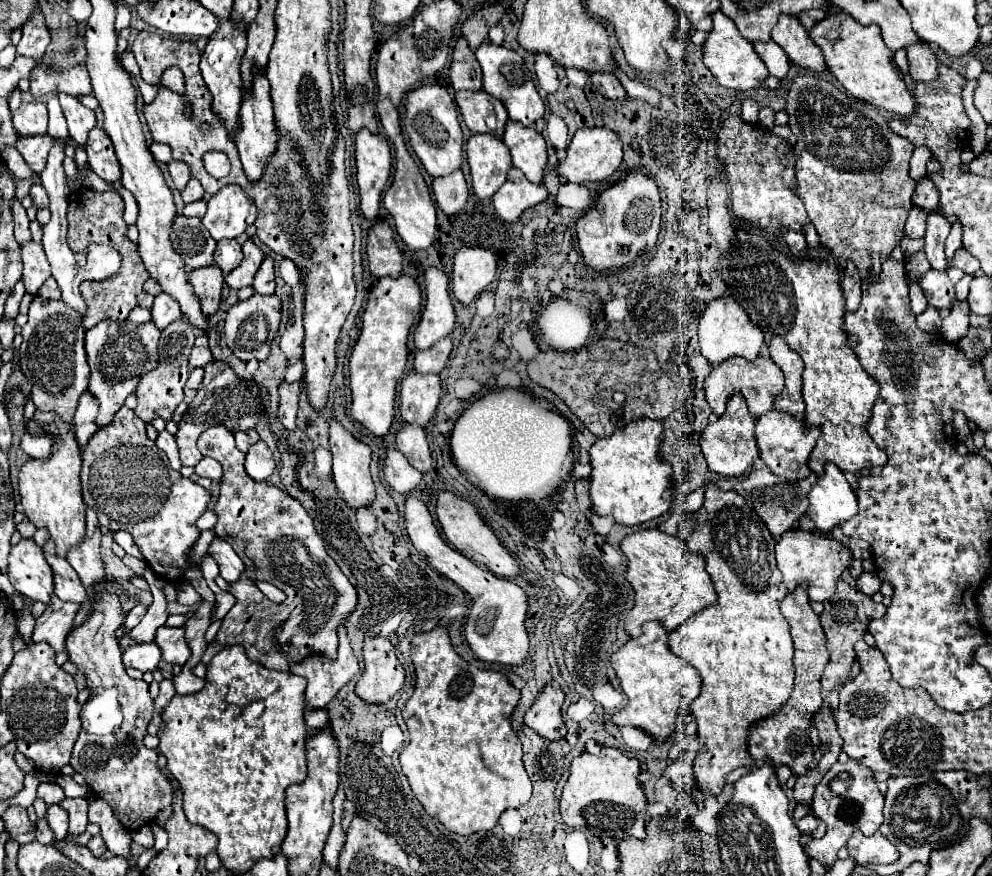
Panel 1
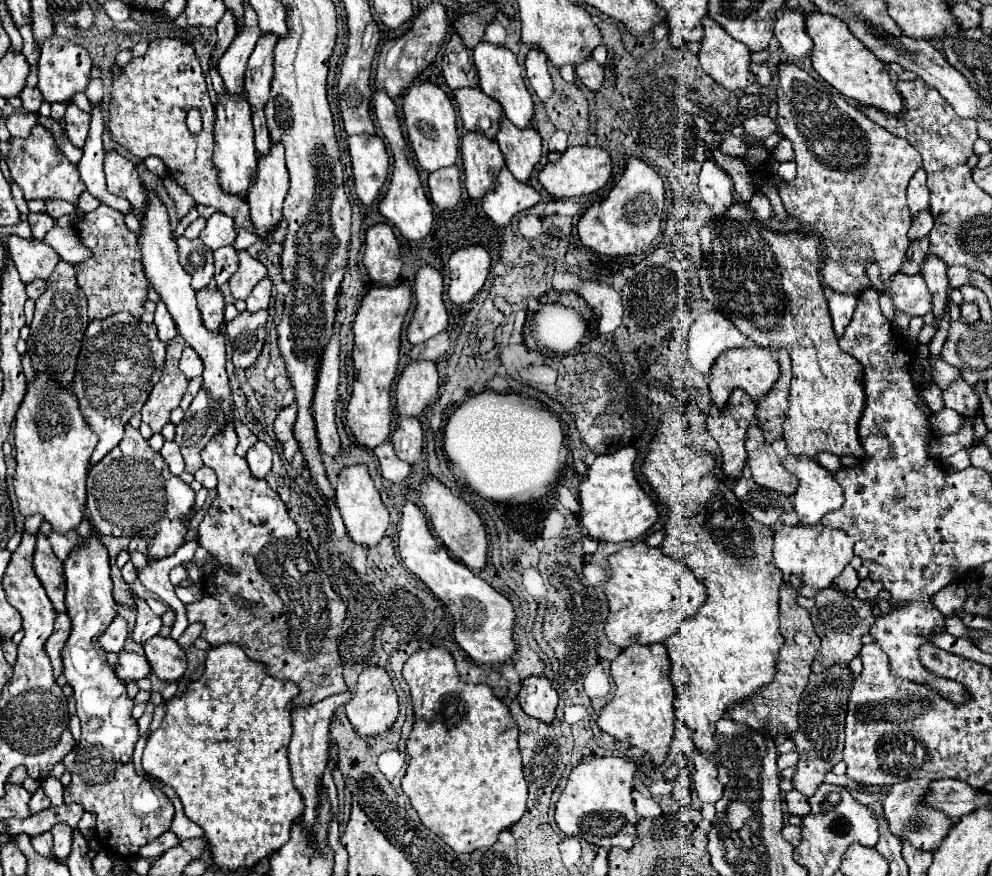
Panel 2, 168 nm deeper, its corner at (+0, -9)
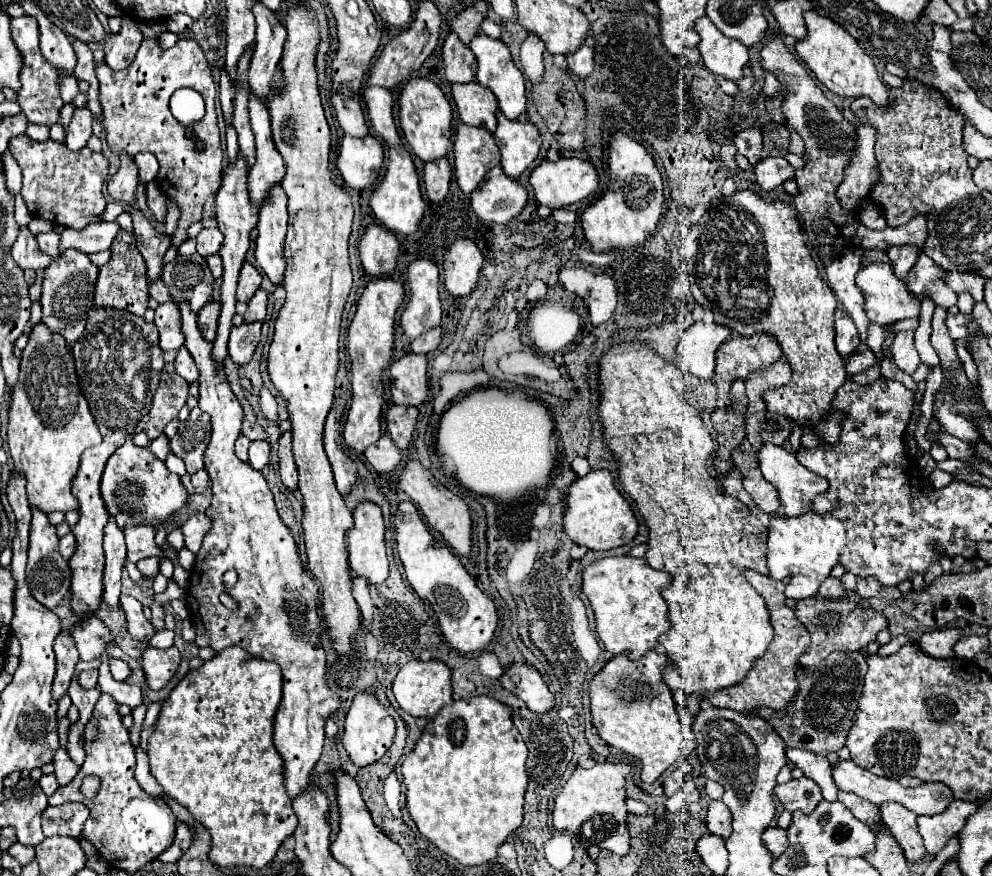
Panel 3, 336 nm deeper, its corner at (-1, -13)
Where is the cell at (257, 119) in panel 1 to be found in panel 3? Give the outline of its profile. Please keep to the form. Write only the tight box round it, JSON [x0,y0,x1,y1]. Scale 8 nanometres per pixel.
[257,186,287,284]

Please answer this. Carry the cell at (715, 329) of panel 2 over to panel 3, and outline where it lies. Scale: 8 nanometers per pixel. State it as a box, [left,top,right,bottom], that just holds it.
[677,322,731,380]

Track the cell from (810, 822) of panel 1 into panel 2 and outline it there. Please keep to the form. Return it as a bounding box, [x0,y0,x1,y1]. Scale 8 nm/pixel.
[782,824,800,846]

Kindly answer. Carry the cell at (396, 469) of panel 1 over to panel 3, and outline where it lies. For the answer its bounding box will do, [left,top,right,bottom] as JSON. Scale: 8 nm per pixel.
[363,434,401,474]

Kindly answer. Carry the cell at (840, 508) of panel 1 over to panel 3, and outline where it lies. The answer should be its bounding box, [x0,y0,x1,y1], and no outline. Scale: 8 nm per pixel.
[757,442,829,518]

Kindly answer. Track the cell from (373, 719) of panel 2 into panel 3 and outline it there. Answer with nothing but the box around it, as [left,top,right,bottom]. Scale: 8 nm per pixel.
[341,692,395,768]

